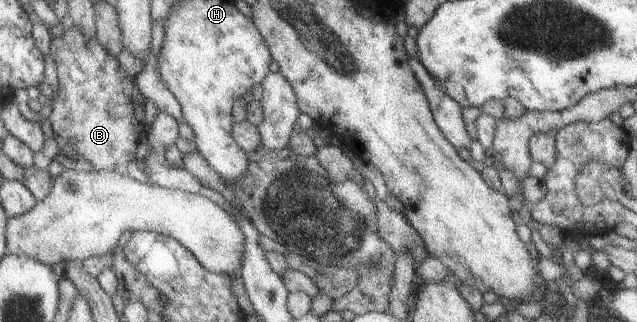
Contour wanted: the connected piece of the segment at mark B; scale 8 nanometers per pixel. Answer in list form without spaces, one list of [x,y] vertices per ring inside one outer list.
[[[74,26],[63,32],[63,36],[53,38],[51,56],[58,66],[60,90],[53,104],[50,120],[55,138],[67,140],[63,142],[63,152],[76,153],[79,158],[89,161],[96,170],[109,170],[123,175],[129,175],[129,166],[133,160],[138,161],[139,145],[148,135],[148,125],[145,121],[145,102],[147,98],[137,84],[137,75],[124,78],[119,72],[119,58],[109,48],[101,44],[99,38],[87,38],[85,32]]]

